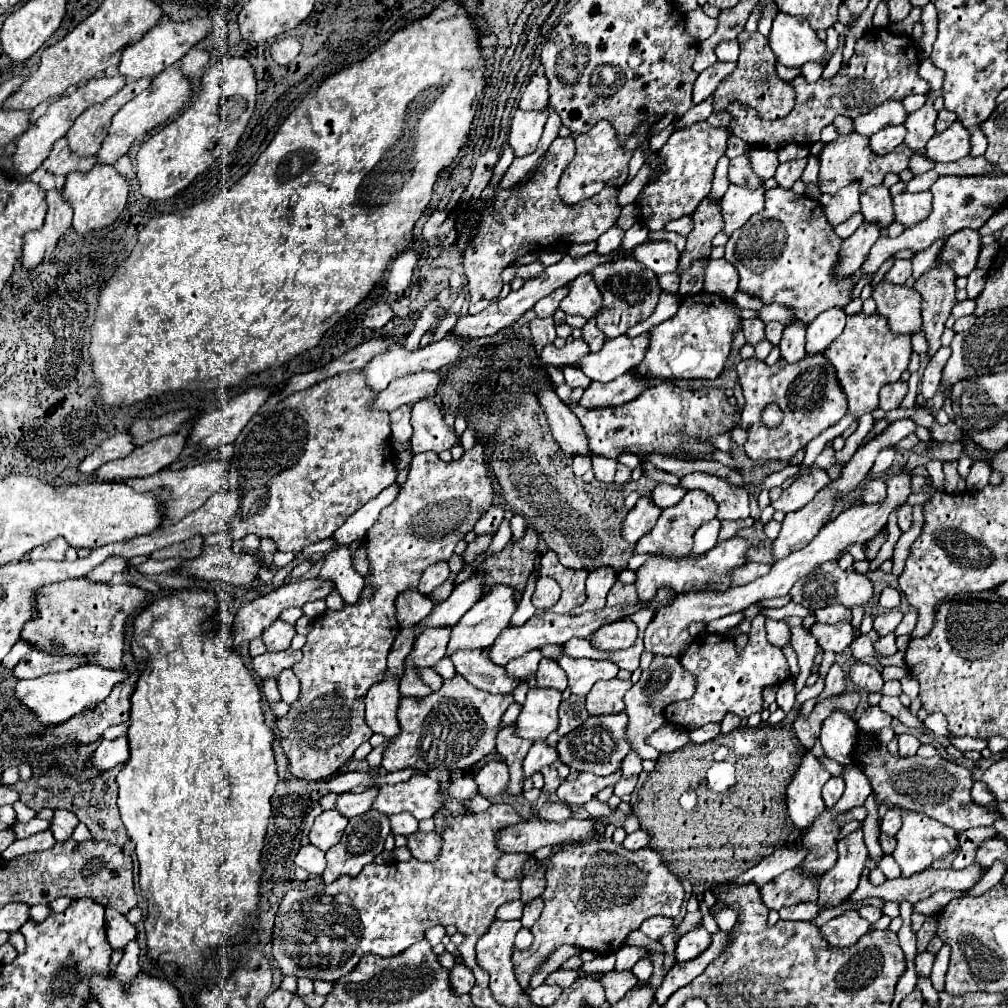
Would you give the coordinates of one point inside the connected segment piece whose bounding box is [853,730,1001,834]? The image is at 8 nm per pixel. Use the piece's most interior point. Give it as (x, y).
(934, 786)

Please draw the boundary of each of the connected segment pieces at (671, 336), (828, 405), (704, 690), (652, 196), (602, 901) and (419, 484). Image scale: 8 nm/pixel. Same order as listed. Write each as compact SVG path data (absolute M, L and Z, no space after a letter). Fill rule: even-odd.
M701 292L681 300L677 314L649 332L649 348L643 360L631 368L633 374L639 374L647 380L715 380L725 366L725 360L731 352L731 338L741 318L737 308L729 304L723 296L709 296Z
M805 356L797 364L789 364L785 360L777 360L777 364L767 366L765 362L751 358L751 360L741 360L737 364L737 376L745 394L745 408L741 414L741 428L749 434L745 442L745 454L751 460L757 460L759 464L769 462L769 460L779 460L787 462L799 448L807 446L809 440L819 436L825 428L837 424L845 416L845 394L841 392L841 386L837 384L837 378L833 376L833 366L825 360L825 356ZM767 404L777 404L783 410L783 420L775 428L767 428L761 420L761 412Z
M763 614L753 620L749 642L741 654L735 652L733 640L721 634L703 632L691 642L687 652L681 656L681 664L685 664L685 668L689 668L689 672L697 676L697 692L691 700L669 704L669 708L665 708L665 718L673 724L681 724L687 730L701 728L709 722L721 722L727 712L733 712L739 718L749 718L751 714L761 712L763 688L779 686L789 678L789 668L781 648L775 648L767 640Z
M707 120L675 130L669 136L667 144L657 152L661 158L665 158L661 176L657 176L653 184L647 184L643 188L635 202L641 208L641 222L649 230L663 230L667 222L691 214L697 204L709 194L717 160L727 150L727 138L727 128L713 128Z
M603 834L581 844L561 846L559 852L551 856L545 878L547 888L541 894L545 900L545 908L535 926L531 928L535 940L527 950L513 954L513 972L523 990L529 988L529 980L535 968L561 944L571 944L581 950L593 950L597 954L615 954L623 946L629 932L637 930L643 920L651 916L675 918L683 902L683 886L679 878L669 872L669 868L663 864L661 856L653 848L641 848L631 852L625 850L621 844L615 844L613 840L605 838Z
M477 440L471 450L467 450L459 460L443 464L435 452L421 452L413 456L411 470L407 482L399 490L399 496L381 510L379 520L367 532L367 556L371 576L365 578L363 594L357 604L345 608L341 612L329 612L317 616L313 620L313 630L307 634L307 642L301 648L303 660L293 666L293 672L301 680L301 694L291 704L287 716L277 720L281 730L281 746L289 758L291 774L307 780L323 780L333 776L339 766L343 766L359 744L367 742L373 732L365 724L365 694L367 690L385 678L387 670L387 654L393 646L395 636L399 634L399 624L395 620L395 598L409 588L417 588L417 582L423 570L439 560L449 560L455 544L463 540L463 536L473 530L475 522L483 512L493 504L493 486L485 464L485 446Z

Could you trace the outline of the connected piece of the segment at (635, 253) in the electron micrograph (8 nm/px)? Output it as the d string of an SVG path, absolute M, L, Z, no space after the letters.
M653 240L653 242L643 242L631 250L631 256L641 262L645 268L653 270L655 274L665 274L665 272L675 272L677 262L679 262L679 252L675 244L667 240Z

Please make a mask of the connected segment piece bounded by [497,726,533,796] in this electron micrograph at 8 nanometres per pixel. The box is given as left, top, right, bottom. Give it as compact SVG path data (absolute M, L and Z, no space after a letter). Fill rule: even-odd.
M507 726L497 734L497 752L509 766L509 784L505 792L511 796L523 794L523 760L531 744L533 744L531 740L513 736L513 726Z

